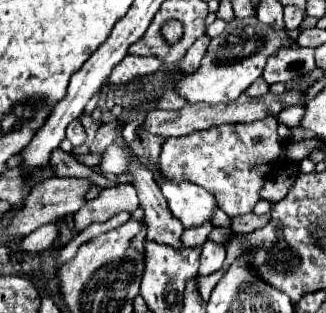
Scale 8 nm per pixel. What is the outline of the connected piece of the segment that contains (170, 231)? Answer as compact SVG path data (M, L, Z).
M129 157L129 169L125 175L133 177L133 187L137 189L141 203L139 207L145 211L145 223L149 225L147 239L167 243L171 247L183 247L179 239L183 225L169 213L165 197L153 181L153 173L139 161L139 157Z

